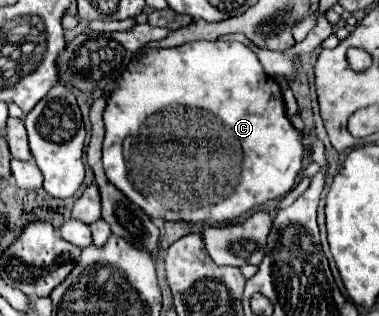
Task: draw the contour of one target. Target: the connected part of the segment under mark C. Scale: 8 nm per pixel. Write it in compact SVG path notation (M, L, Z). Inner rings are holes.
M203 40L203 42L193 42L193 44L185 44L185 46L177 46L177 48L163 48L163 50L151 48L151 50L139 52L139 54L141 56L137 56L133 60L133 64L127 68L127 72L121 76L121 80L117 84L117 92L115 92L115 96L109 96L109 104L105 108L103 120L105 120L107 134L103 140L103 166L105 166L107 178L131 202L135 202L149 218L161 218L161 220L173 220L173 222L183 220L183 222L227 224L227 222L243 216L245 212L251 212L255 206L265 204L269 200L279 200L289 190L293 190L293 186L303 170L303 158L305 158L307 150L303 146L301 134L293 128L293 124L287 118L281 86L271 76L265 74L263 66L257 60L257 56L253 54L253 50L249 50L241 42L223 42L223 40L205 42Z

